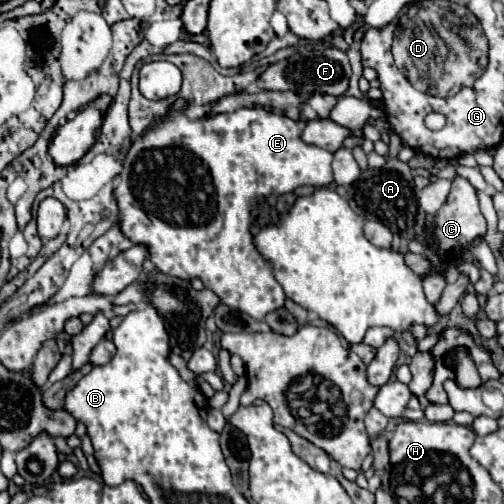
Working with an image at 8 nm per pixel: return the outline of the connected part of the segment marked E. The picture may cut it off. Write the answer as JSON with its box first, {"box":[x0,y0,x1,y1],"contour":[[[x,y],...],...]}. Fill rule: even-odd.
{"box":[114,100,332,320],"contour":[[[180,100],[176,102],[176,108],[172,110],[172,116],[168,116],[168,120],[160,120],[160,124],[156,124],[156,128],[152,128],[152,132],[140,136],[140,140],[134,140],[132,146],[126,152],[124,158],[124,168],[118,176],[114,194],[118,198],[118,206],[120,206],[120,216],[122,216],[122,232],[124,236],[128,236],[134,244],[148,244],[150,248],[150,260],[154,262],[154,266],[170,276],[182,278],[182,280],[192,280],[192,278],[200,278],[204,282],[206,288],[210,288],[212,292],[216,292],[220,296],[220,302],[240,310],[256,320],[264,320],[266,314],[274,312],[276,308],[282,308],[286,302],[286,294],[282,290],[282,286],[274,280],[272,276],[272,266],[256,252],[254,242],[252,242],[252,234],[250,234],[250,224],[252,224],[251,211],[257,202],[262,201],[270,194],[286,194],[296,190],[298,186],[328,186],[332,182],[332,152],[318,148],[318,146],[308,146],[300,140],[300,132],[304,130],[306,122],[302,120],[290,120],[286,116],[276,116],[274,112],[268,112],[264,108],[240,108],[236,112],[230,114],[216,114],[210,118],[198,118],[198,120],[188,120],[184,116],[184,104],[180,104]]]}

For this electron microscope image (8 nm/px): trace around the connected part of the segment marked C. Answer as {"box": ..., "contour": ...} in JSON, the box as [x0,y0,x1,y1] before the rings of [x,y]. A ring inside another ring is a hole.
{"box":[426,178,486,264],"contour":[[[454,178],[452,180],[452,190],[444,202],[444,206],[426,216],[428,220],[428,228],[430,228],[430,250],[444,262],[444,264],[452,264],[456,262],[472,244],[474,238],[482,238],[486,234],[486,220],[480,212],[478,206],[478,196],[476,196],[476,188],[464,180],[464,178]]]}

